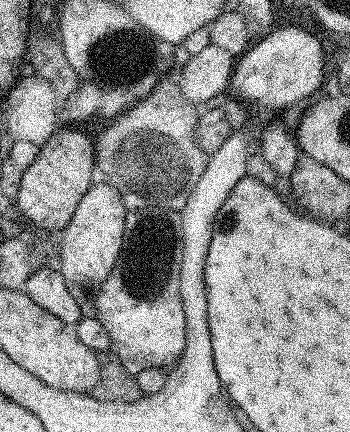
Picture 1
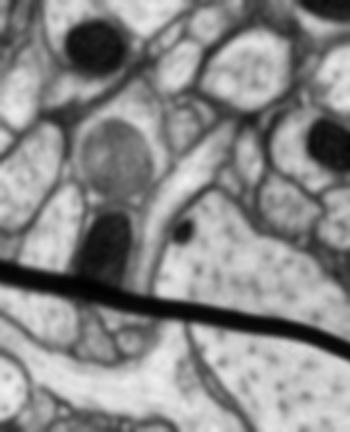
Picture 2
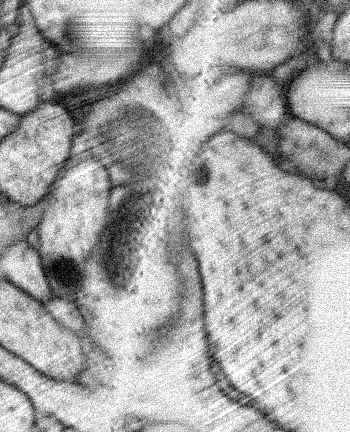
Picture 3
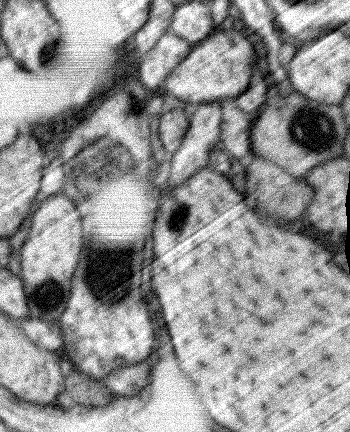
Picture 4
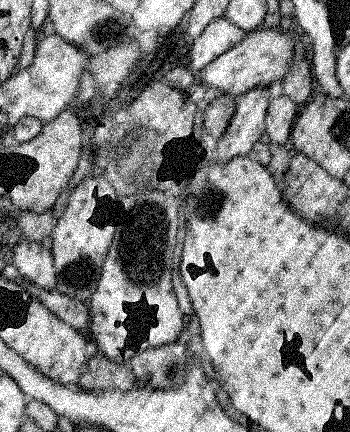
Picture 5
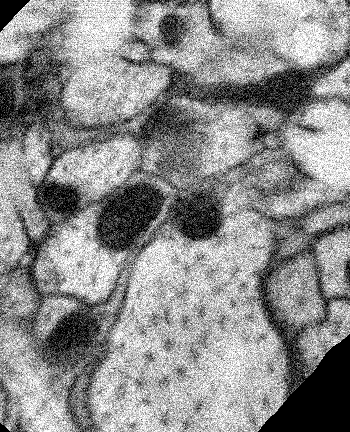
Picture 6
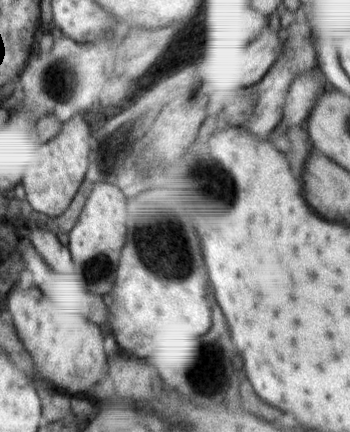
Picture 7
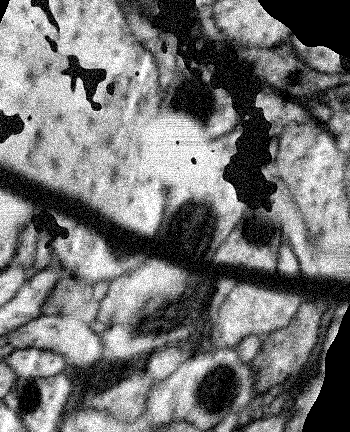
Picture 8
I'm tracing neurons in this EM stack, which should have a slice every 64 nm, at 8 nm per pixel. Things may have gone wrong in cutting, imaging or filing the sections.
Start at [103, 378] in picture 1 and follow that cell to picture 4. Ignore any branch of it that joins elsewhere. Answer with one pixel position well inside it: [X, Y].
[80, 391]

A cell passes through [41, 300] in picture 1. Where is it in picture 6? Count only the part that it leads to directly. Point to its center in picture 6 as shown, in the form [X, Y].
[35, 156]

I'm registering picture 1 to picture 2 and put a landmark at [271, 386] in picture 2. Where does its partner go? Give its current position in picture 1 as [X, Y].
[297, 416]

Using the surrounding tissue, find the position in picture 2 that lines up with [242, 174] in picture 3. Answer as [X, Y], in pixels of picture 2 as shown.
[223, 236]

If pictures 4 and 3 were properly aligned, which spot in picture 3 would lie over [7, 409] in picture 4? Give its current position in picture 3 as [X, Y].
[34, 386]

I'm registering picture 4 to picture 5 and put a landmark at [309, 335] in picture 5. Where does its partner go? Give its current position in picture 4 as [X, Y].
[285, 340]

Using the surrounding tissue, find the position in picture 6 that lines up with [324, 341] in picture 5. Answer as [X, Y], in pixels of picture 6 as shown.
[209, 411]

